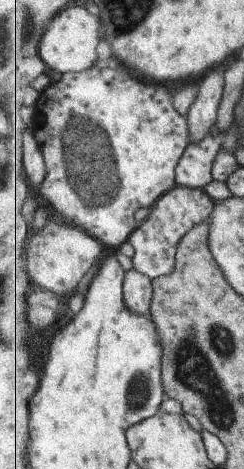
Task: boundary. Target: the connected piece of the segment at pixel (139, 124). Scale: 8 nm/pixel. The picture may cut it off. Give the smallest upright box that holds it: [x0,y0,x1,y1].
[21,67,190,250]

